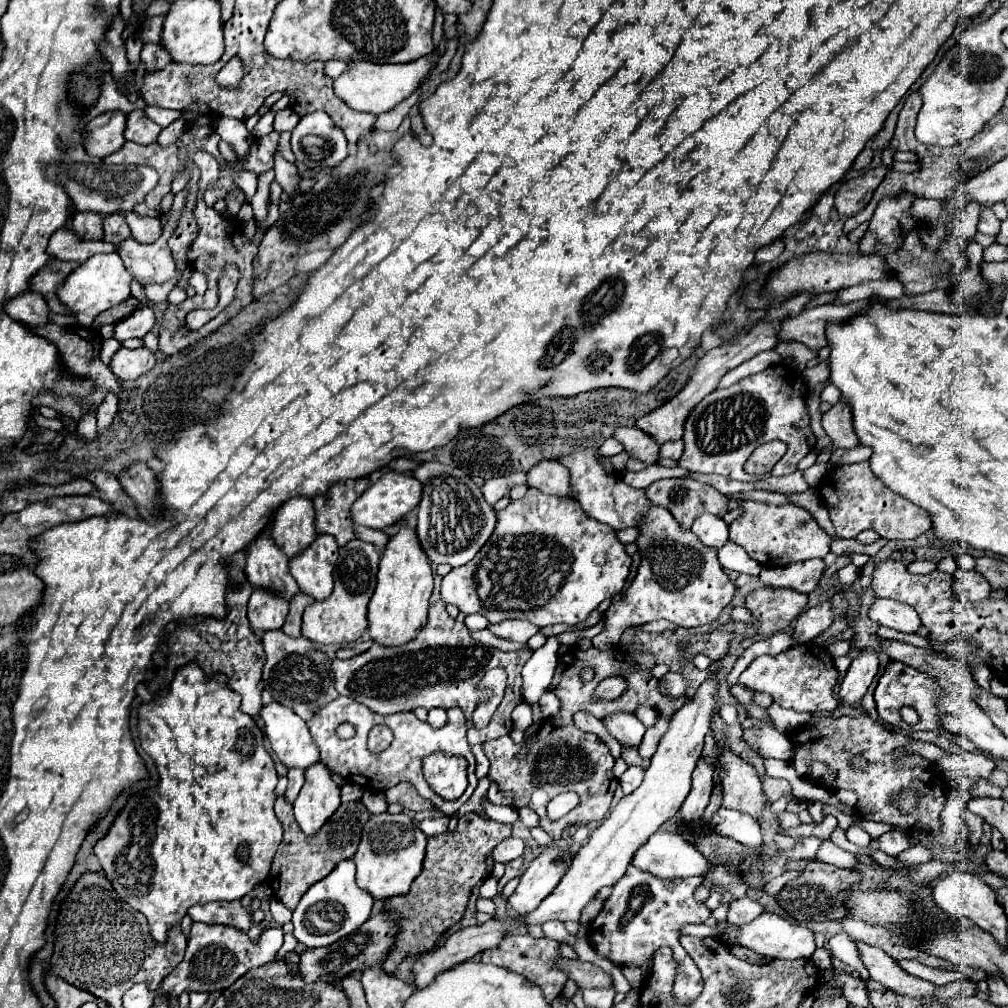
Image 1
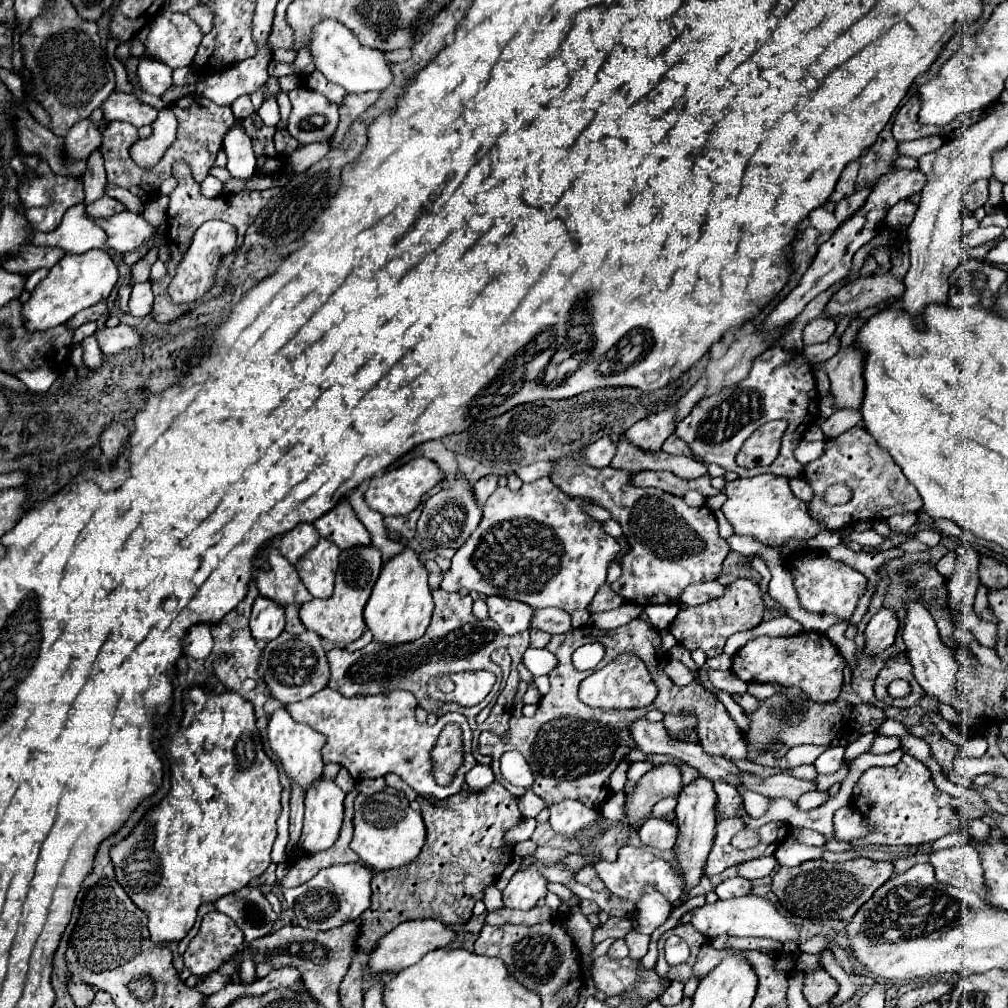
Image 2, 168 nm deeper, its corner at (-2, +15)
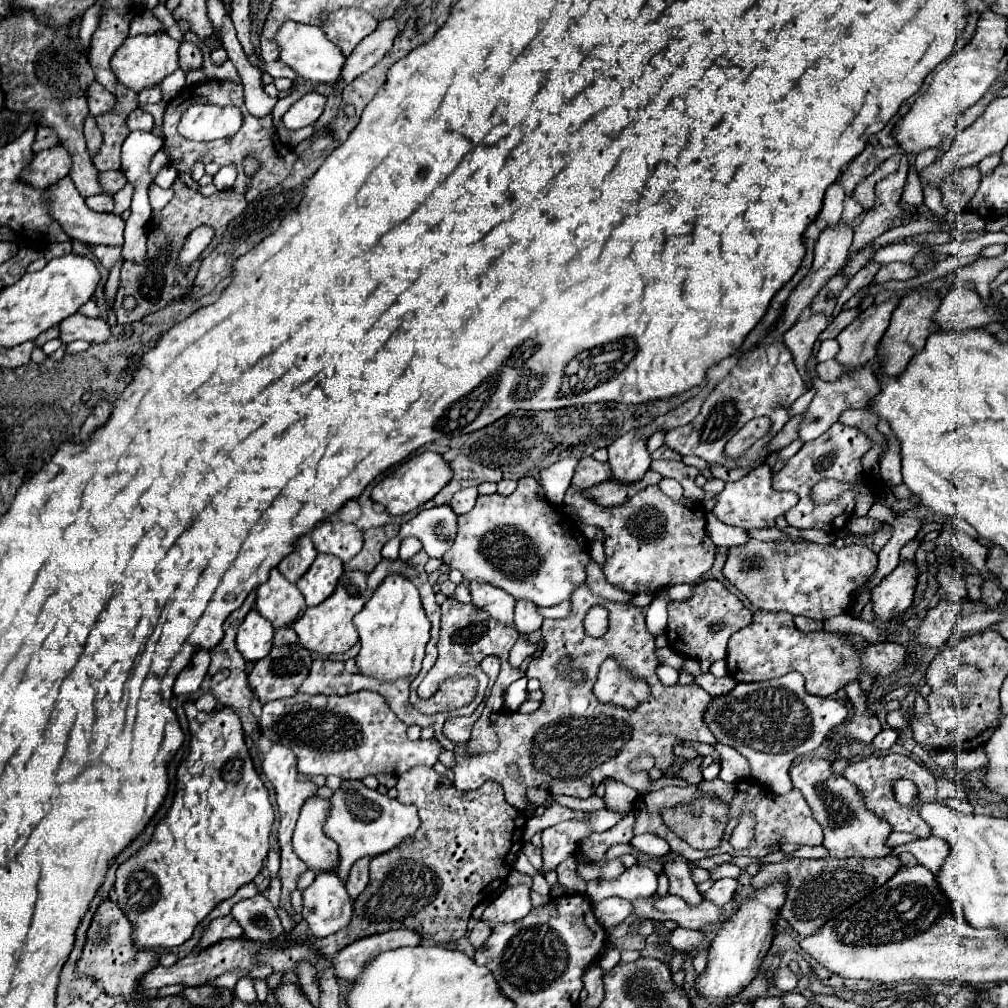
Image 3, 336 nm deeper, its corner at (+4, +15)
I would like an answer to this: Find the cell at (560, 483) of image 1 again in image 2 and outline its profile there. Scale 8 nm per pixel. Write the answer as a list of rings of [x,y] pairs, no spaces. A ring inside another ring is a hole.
[[[573,455],[557,461],[553,483],[569,497],[589,499],[605,507],[615,519],[631,549],[621,559],[621,577],[611,585],[615,593],[635,605],[679,603],[679,593],[699,581],[713,581],[721,573],[721,563],[729,553],[729,545],[717,531],[717,519],[707,505],[689,507],[681,497],[659,491],[639,489],[629,483],[629,473],[619,473],[611,467],[595,469],[577,465]]]

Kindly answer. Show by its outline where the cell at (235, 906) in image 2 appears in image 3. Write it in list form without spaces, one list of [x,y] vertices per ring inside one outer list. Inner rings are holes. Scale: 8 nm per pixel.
[[[261,893],[255,895],[253,899],[243,899],[243,901],[235,903],[231,909],[231,915],[241,925],[245,939],[267,941],[267,939],[283,933],[277,911],[269,903],[269,899],[263,897]]]

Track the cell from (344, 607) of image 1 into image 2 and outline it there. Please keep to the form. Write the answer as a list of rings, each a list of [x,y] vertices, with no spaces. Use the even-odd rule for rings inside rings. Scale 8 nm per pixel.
[[[373,545],[363,547],[363,549],[345,549],[345,551],[341,551],[341,563],[339,563],[333,595],[329,599],[313,599],[307,605],[303,605],[299,609],[301,623],[309,631],[315,631],[321,639],[327,639],[331,643],[357,641],[365,631],[363,609],[365,609],[365,603],[371,595],[371,589],[373,589],[373,585],[379,577],[381,565],[383,565],[381,553]]]

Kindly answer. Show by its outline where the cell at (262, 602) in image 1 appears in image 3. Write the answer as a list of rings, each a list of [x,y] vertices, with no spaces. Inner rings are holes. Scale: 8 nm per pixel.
[[[251,609],[237,631],[237,649],[247,661],[259,661],[273,647],[273,631],[271,621],[265,621],[257,609]]]

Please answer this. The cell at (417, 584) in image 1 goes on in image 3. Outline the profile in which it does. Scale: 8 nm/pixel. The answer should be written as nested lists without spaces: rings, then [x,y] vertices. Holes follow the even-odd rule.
[[[401,573],[387,575],[373,591],[371,599],[353,617],[353,625],[359,633],[361,651],[357,655],[359,671],[379,677],[383,681],[395,681],[399,677],[415,677],[425,657],[425,645],[429,641],[431,623],[423,611],[417,587]]]

